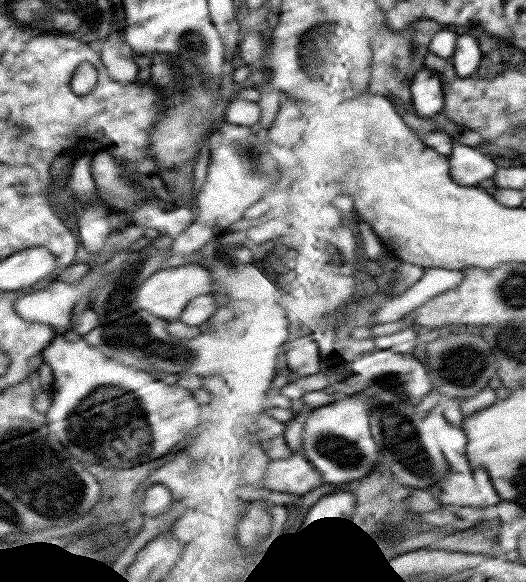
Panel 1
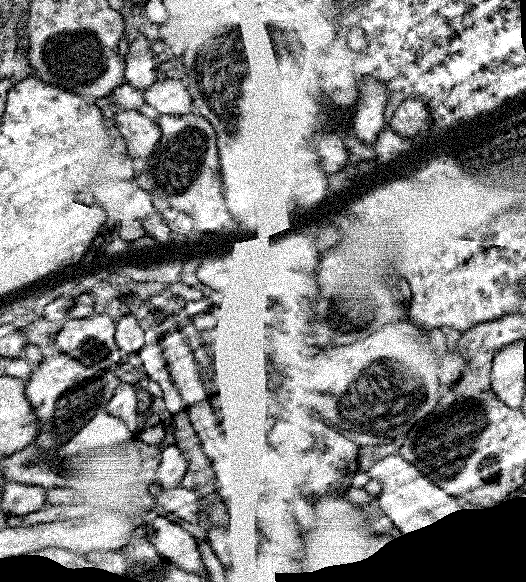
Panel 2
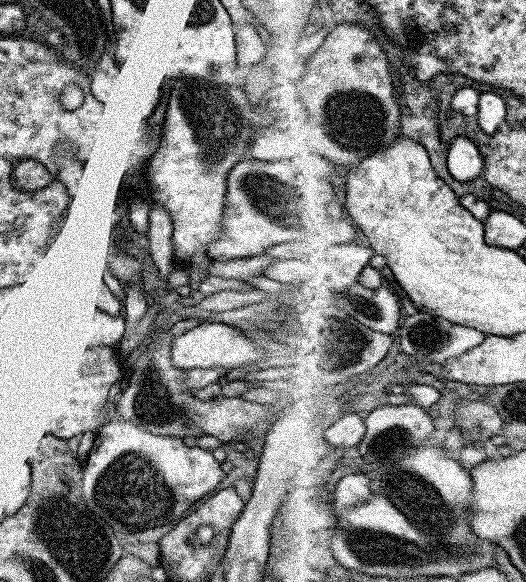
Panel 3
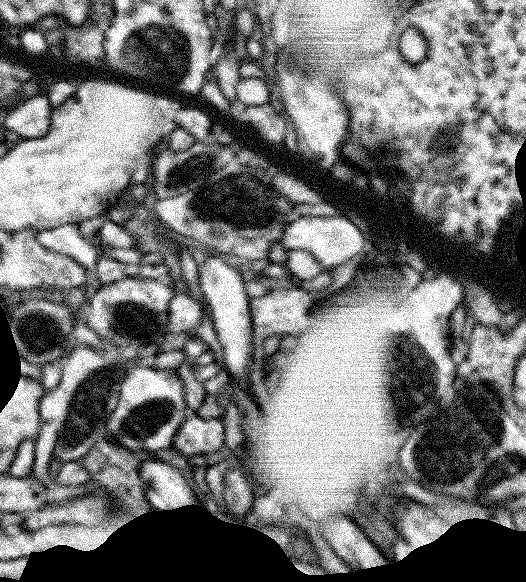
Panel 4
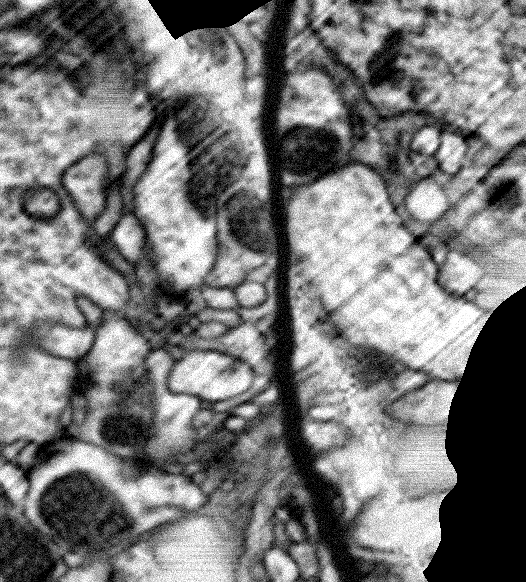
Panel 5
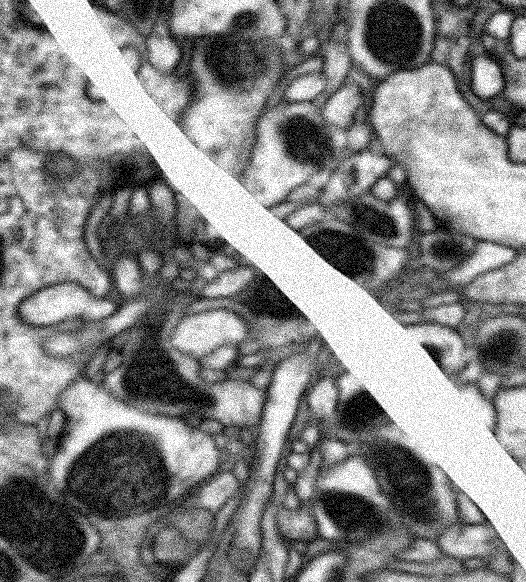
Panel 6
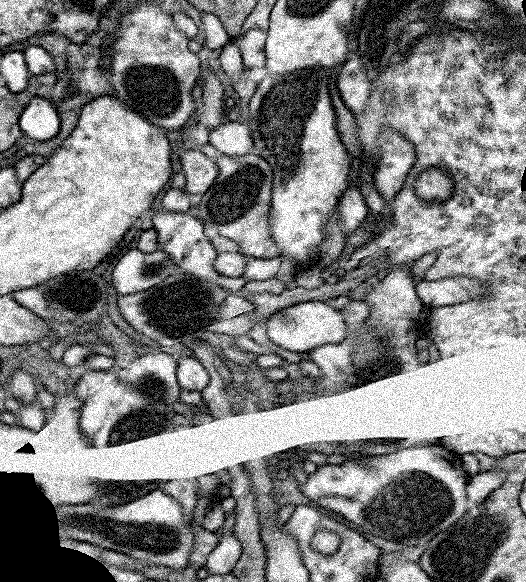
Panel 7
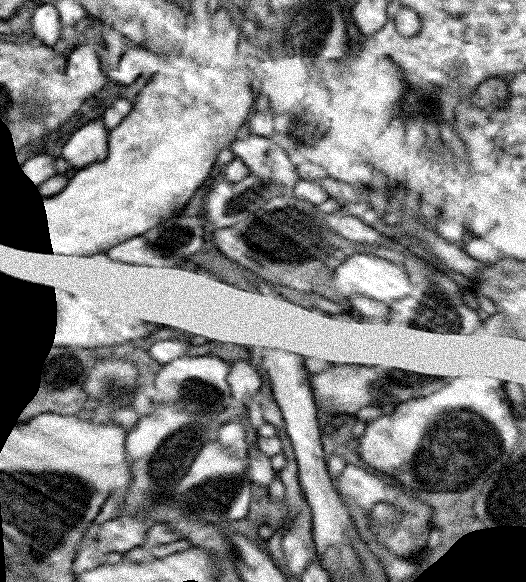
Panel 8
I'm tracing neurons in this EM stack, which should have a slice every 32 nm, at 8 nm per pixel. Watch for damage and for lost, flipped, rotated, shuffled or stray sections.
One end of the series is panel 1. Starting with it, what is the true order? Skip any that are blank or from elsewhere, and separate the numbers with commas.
1, 4, 6, 8, 3, 2, 7, 5

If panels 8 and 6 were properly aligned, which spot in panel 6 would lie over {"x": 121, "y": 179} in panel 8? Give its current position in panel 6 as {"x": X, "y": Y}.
{"x": 498, "y": 182}

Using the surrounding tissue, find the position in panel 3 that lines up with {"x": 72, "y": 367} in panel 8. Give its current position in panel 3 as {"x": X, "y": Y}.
{"x": 514, "y": 401}

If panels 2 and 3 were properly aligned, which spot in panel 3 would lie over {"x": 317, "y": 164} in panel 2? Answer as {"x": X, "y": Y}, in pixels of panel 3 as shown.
{"x": 152, "y": 225}

